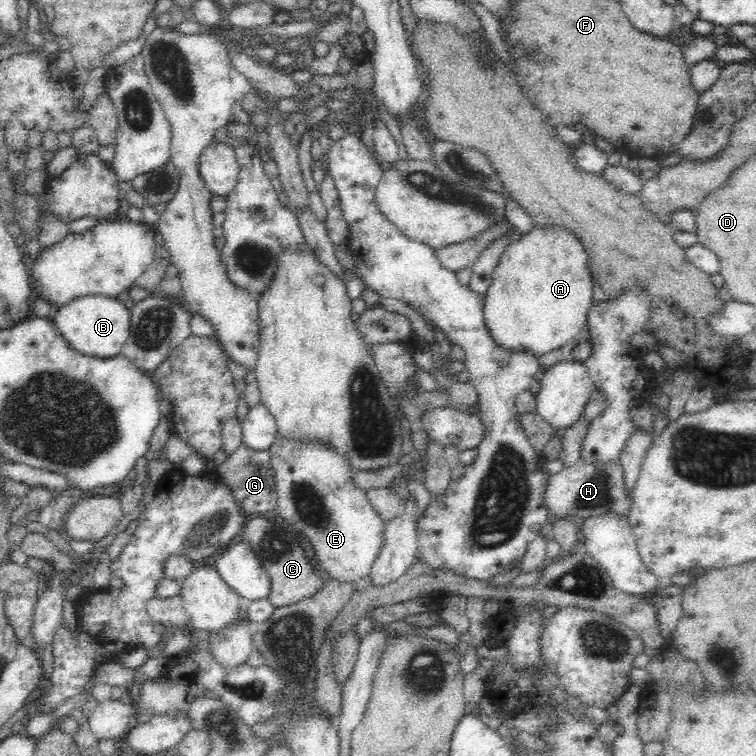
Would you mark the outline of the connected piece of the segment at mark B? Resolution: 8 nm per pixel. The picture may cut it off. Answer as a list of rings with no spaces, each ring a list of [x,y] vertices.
[[[88,295],[64,304],[50,318],[60,335],[74,350],[91,357],[110,358],[120,355],[129,339],[130,311],[117,298],[104,295]]]

